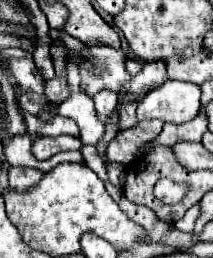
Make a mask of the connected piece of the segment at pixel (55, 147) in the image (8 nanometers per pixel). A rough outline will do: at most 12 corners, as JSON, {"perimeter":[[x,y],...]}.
{"perimeter":[[74,136],[38,138],[32,154],[48,160],[62,150],[80,150],[82,140]]}

